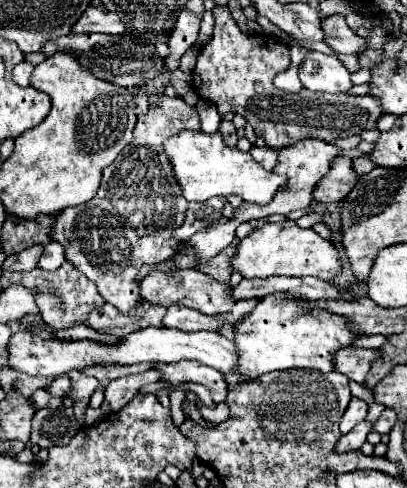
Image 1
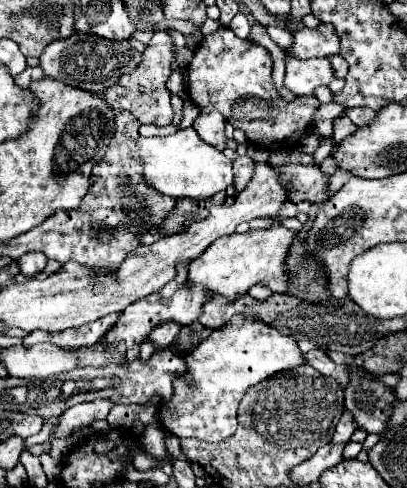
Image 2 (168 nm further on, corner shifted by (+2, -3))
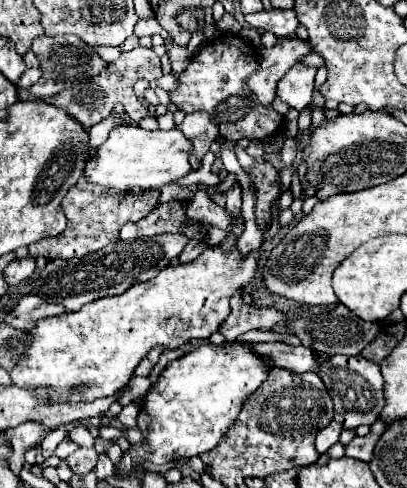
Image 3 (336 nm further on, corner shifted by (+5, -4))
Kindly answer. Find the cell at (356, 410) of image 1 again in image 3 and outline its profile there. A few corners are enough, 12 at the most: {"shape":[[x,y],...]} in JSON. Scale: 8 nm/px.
{"shape":[[339,422],[325,426],[315,440],[315,448],[323,454],[343,432]]}

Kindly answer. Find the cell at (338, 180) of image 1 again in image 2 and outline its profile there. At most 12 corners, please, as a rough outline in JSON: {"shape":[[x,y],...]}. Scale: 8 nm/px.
{"shape":[[276,165],[286,201],[324,201],[314,165]]}

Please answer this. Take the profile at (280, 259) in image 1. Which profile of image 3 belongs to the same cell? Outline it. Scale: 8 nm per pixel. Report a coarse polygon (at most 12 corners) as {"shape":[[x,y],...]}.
{"shape":[[203,250],[39,320],[19,388],[95,400],[153,346],[207,340],[259,250]]}

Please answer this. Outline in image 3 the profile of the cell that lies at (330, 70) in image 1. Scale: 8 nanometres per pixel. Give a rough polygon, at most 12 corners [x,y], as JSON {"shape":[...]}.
{"shape":[[301,62],[279,80],[277,96],[295,110],[311,104],[317,68]]}

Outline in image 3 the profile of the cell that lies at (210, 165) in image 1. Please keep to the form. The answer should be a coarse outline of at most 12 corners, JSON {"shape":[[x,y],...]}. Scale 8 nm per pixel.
{"shape":[[119,126],[85,176],[113,190],[163,188],[193,170],[179,128]]}

